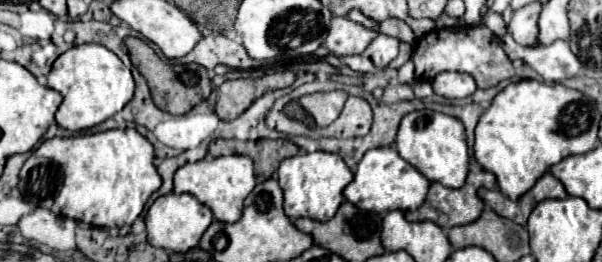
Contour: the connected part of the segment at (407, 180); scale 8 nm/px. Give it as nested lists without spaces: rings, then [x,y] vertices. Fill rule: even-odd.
[[[392,146],[368,150],[358,164],[354,180],[346,186],[344,196],[348,202],[368,212],[390,212],[390,210],[418,210],[428,194],[430,180],[422,176],[412,164],[408,164]]]

